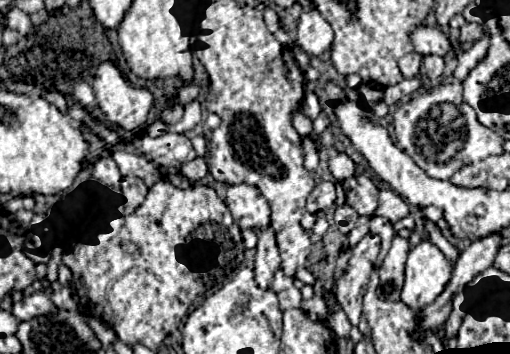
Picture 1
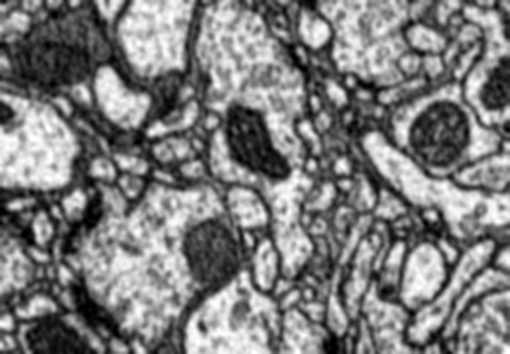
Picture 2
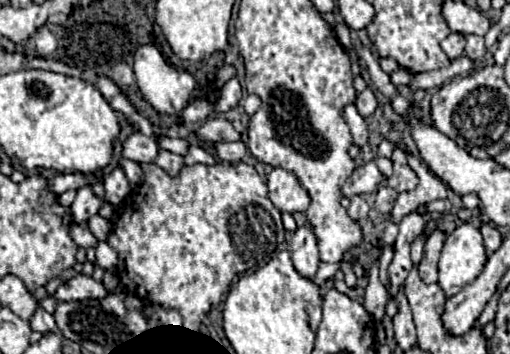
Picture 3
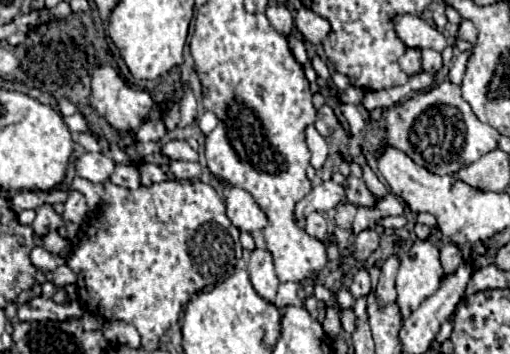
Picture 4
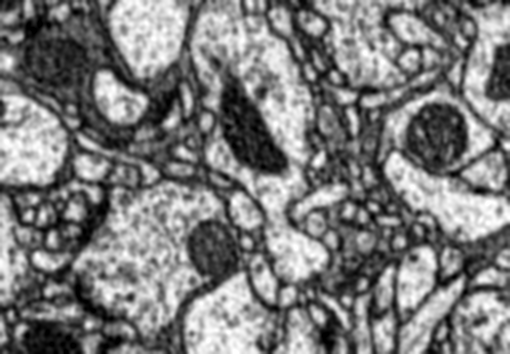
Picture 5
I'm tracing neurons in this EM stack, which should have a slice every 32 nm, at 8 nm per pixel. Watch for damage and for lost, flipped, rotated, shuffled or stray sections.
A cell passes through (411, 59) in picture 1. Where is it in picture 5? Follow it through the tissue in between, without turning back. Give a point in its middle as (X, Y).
(410, 61)

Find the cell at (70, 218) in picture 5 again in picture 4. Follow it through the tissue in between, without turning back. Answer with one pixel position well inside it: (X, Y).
(76, 210)

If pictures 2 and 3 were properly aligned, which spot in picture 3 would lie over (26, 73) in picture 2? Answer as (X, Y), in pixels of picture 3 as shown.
(69, 53)

